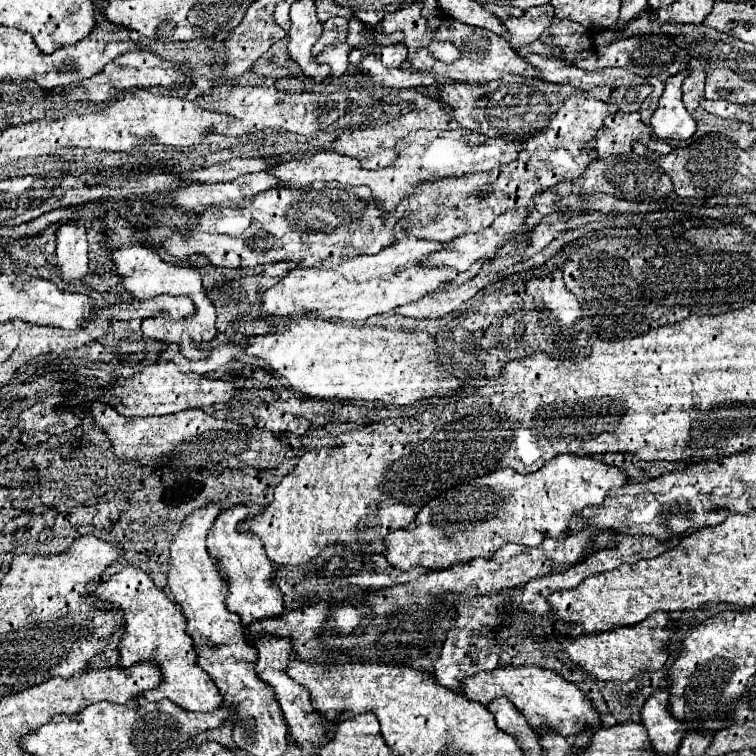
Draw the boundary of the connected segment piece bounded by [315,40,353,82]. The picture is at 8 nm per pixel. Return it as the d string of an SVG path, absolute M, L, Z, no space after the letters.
M339 40L335 42L333 46L325 48L323 52L319 52L319 56L315 56L315 62L323 62L323 64L329 64L329 76L323 80L323 82L331 82L331 80L337 80L341 78L345 72L347 72L347 56L353 48L345 42L345 40Z

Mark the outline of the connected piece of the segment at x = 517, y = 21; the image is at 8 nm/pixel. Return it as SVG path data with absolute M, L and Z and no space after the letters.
M543 4L537 8L527 8L521 18L509 18L503 22L505 30L523 44L529 44L539 38L539 34L551 24L553 10L551 4Z

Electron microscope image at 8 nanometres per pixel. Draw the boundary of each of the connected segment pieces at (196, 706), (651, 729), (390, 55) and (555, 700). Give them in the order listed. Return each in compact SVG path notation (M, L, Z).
M127 566L113 574L107 582L101 582L95 596L113 602L125 612L125 634L119 644L121 666L133 666L137 662L157 662L161 668L161 686L143 692L151 702L169 698L177 706L191 712L213 712L223 704L217 686L211 682L207 672L197 666L197 652L191 636L185 632L185 616L177 604L173 604L163 590L159 590L147 572L135 566Z
M667 688L657 690L641 710L641 724L645 726L651 750L655 754L675 754L683 740L683 726L667 712Z
M393 44L393 46L373 46L373 52L377 54L377 58L391 68L401 66L407 60L407 46L403 44Z
M537 666L495 668L491 672L479 672L467 680L463 680L463 686L465 686L463 688L465 698L475 700L483 706L491 704L499 696L505 696L509 702L513 702L519 708L519 712L527 718L527 722L539 736L543 736L547 732L555 732L561 736L573 736L586 729L595 730L595 728L603 726L597 708L579 690L579 686L561 678L553 670L543 670Z

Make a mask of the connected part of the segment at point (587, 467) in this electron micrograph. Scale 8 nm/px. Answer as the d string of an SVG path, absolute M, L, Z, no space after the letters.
M561 454L549 460L541 470L533 474L519 474L511 468L489 472L481 478L475 478L467 484L457 484L451 490L443 492L441 496L433 498L427 506L421 508L417 514L417 528L415 530L395 530L387 534L387 562L399 570L411 570L423 566L427 570L449 568L453 564L467 564L473 558L493 558L493 554L507 542L525 544L525 546L539 546L547 536L551 538L567 538L569 518L587 506L603 504L607 490L623 486L629 482L629 476L619 470L617 466L593 460L589 456L575 456L575 454Z

